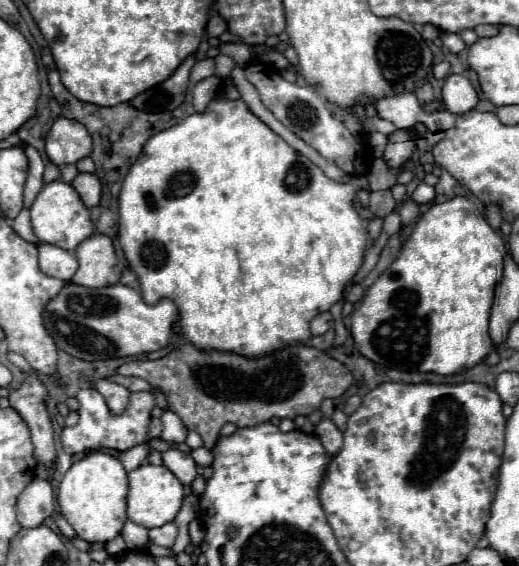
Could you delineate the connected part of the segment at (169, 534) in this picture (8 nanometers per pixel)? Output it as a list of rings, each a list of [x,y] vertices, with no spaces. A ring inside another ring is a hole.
[[[166,523],[162,527],[150,529],[150,541],[162,547],[172,547],[176,535],[178,535],[178,527],[174,523]]]

